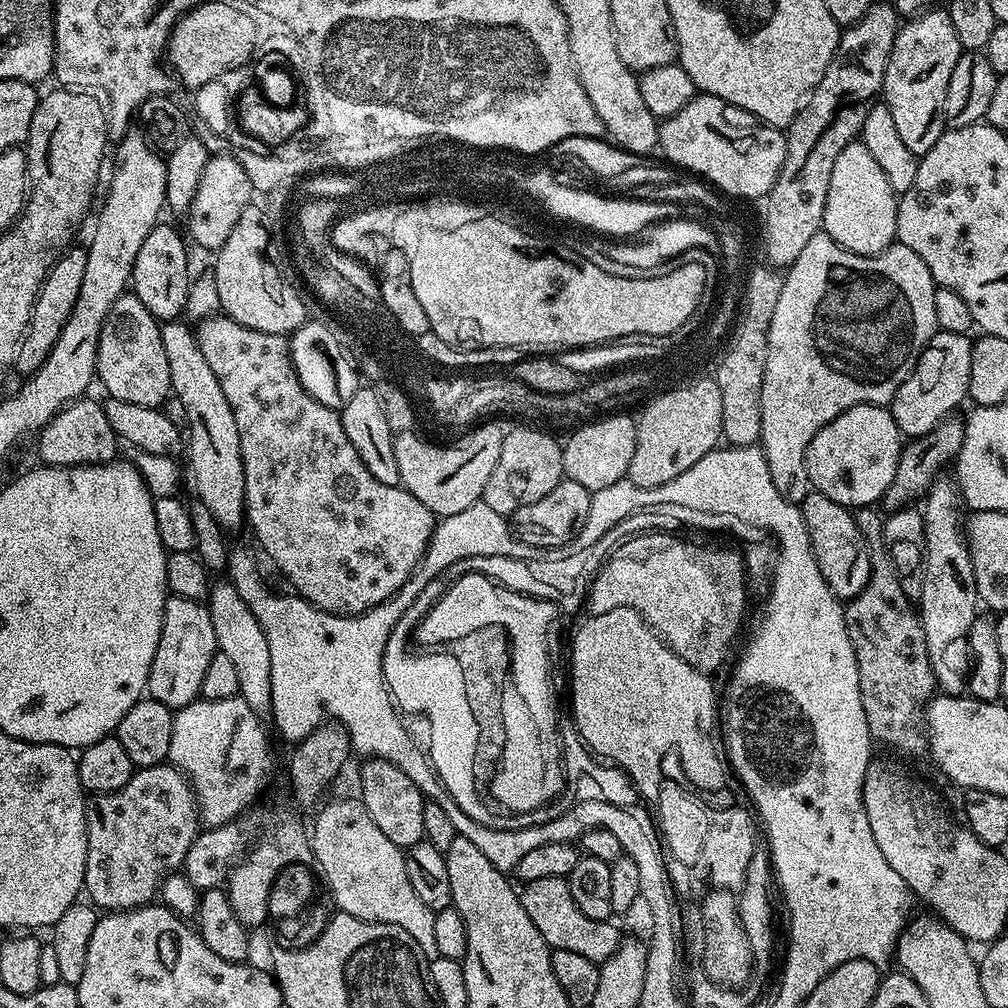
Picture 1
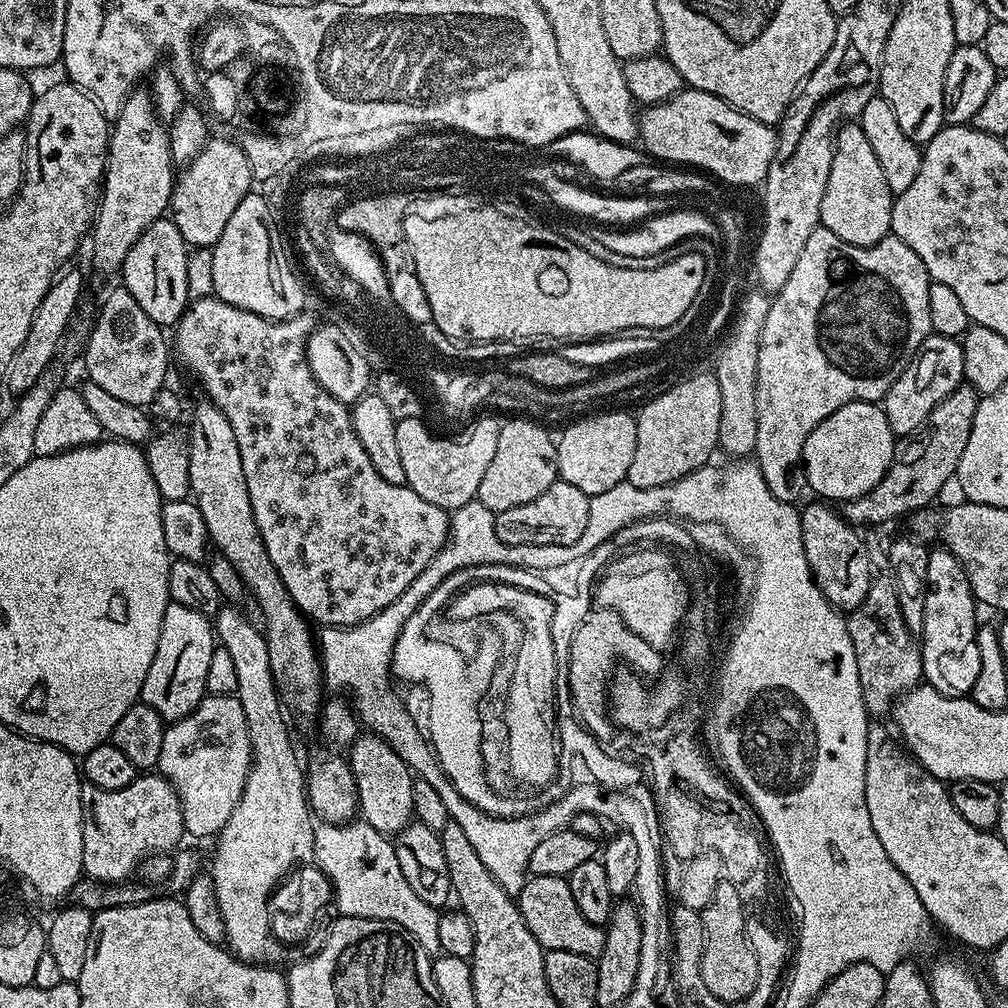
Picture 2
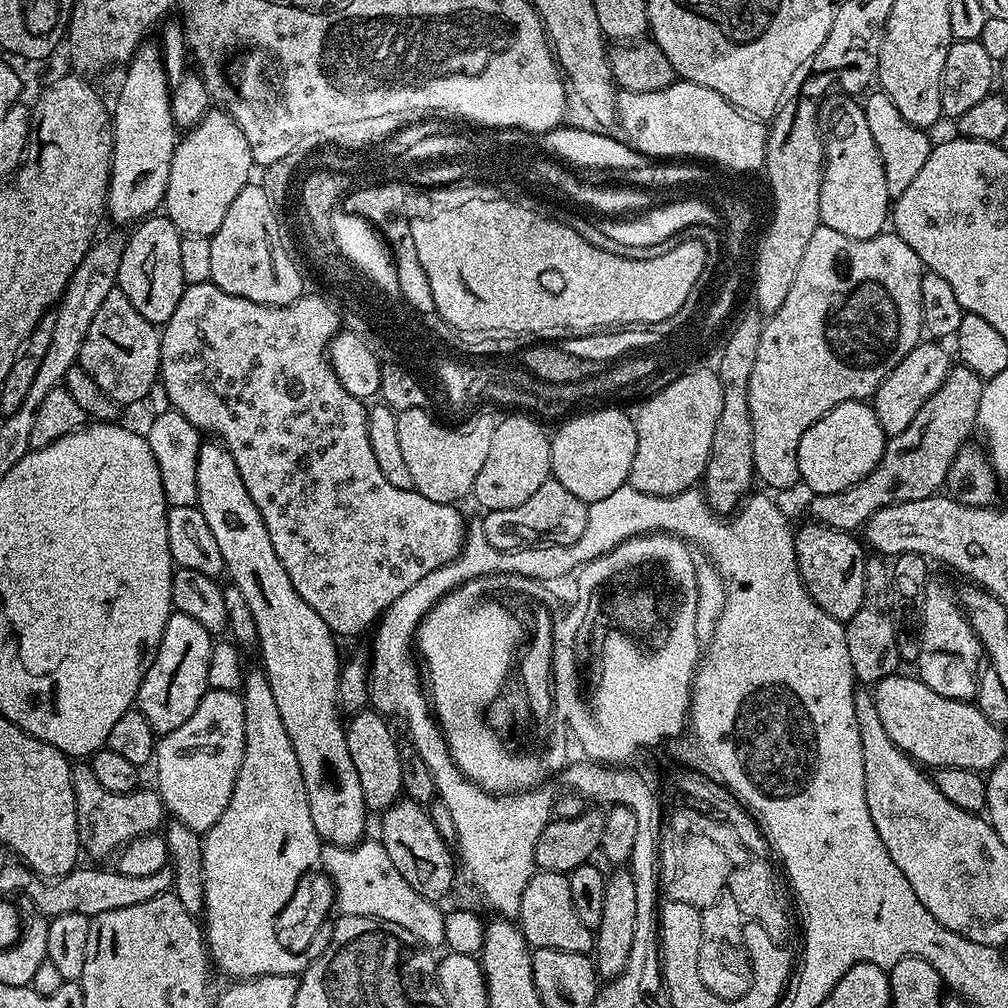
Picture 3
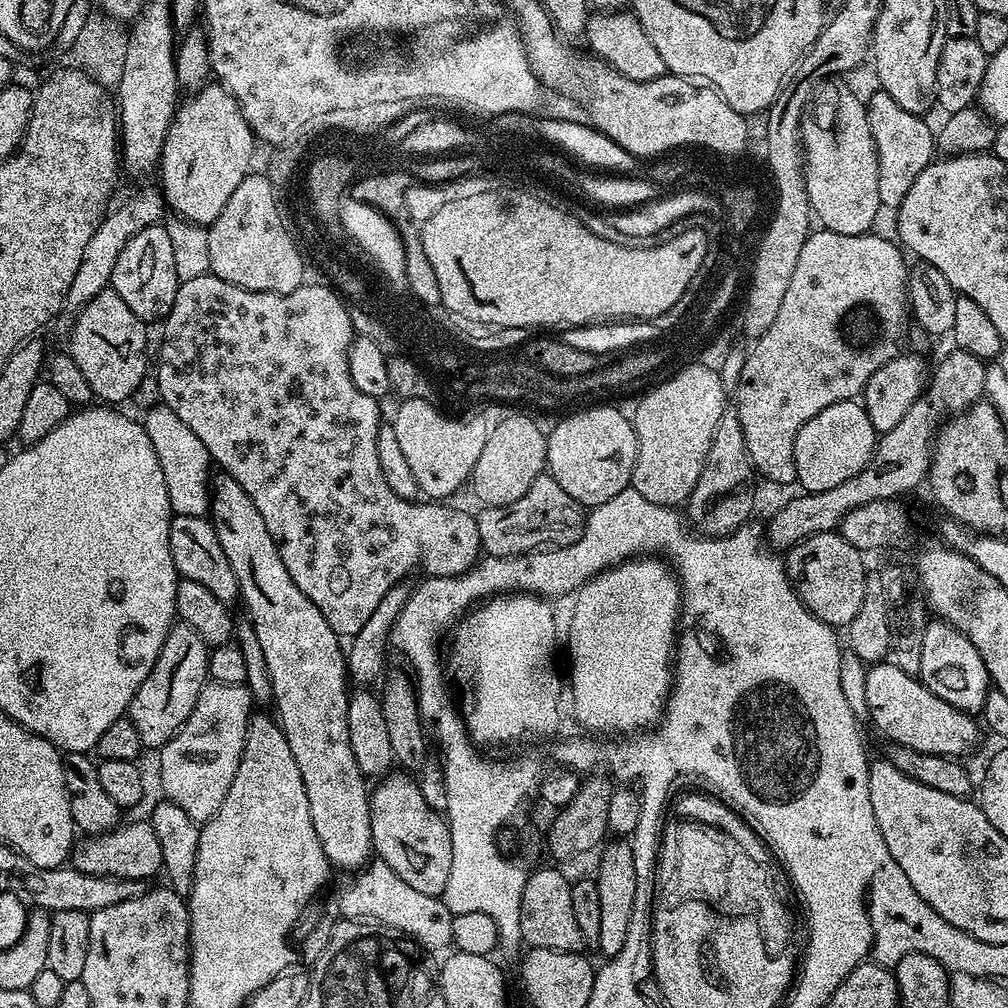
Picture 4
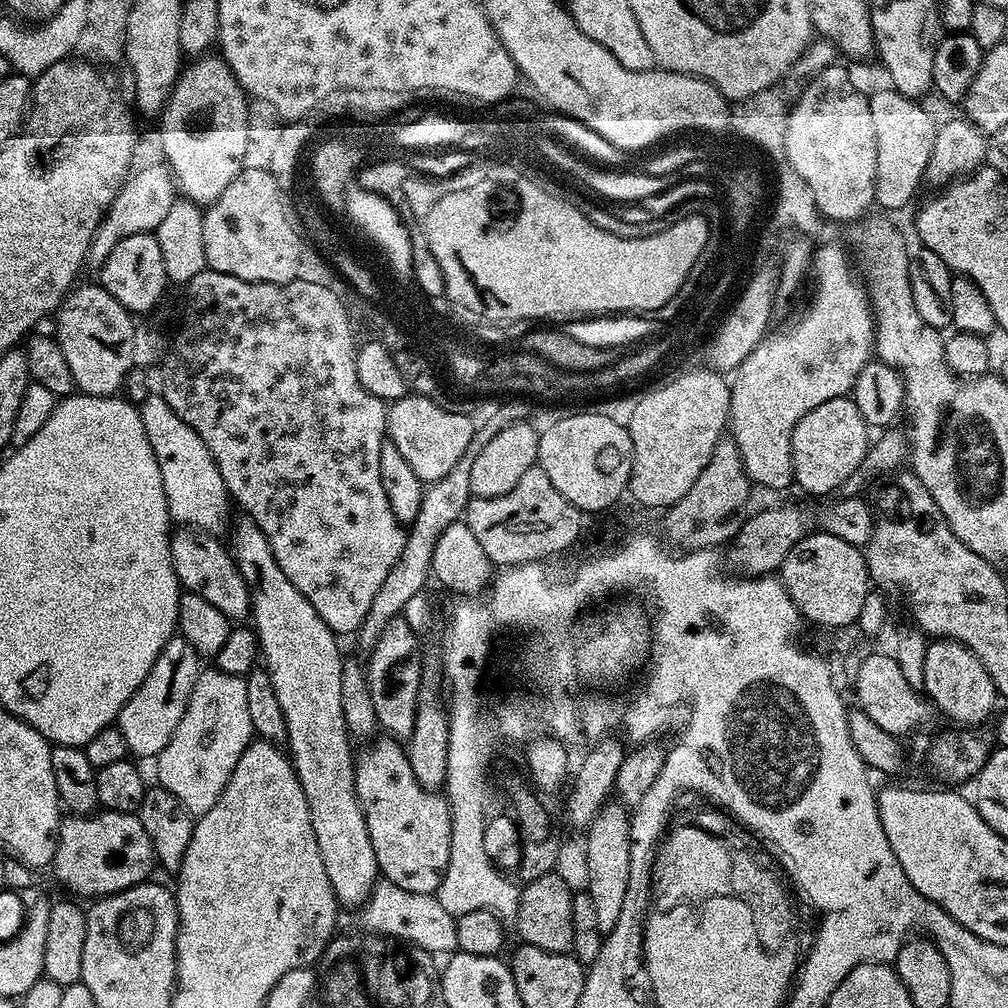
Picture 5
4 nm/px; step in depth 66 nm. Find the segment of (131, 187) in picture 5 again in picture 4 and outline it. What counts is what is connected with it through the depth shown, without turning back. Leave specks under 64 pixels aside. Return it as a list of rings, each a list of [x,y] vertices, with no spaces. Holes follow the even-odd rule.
[[[155,187],[148,188],[137,200],[128,200],[124,205],[113,207],[107,224],[99,227],[92,243],[86,244],[82,263],[78,271],[74,273],[74,282],[70,282],[70,290],[64,299],[64,308],[72,311],[72,314],[79,313],[96,295],[105,291],[112,283],[112,271],[114,262],[118,262],[118,254],[122,254],[122,246],[138,234],[138,230],[146,230],[146,226],[161,223],[160,215],[166,212],[164,197]]]

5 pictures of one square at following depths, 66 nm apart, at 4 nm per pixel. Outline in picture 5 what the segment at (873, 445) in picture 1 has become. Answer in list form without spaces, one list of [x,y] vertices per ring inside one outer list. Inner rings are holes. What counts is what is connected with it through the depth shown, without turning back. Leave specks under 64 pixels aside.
[[[848,396],[830,398],[822,406],[814,406],[794,426],[792,435],[792,474],[795,487],[812,496],[835,493],[858,470],[870,447],[868,423],[858,414],[858,406]]]

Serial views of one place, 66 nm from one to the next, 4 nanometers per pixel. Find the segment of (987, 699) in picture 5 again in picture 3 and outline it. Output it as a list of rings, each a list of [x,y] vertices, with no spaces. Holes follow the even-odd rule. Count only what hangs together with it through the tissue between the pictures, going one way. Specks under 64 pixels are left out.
[[[932,578],[925,583],[922,618],[924,627],[920,630],[919,679],[930,686],[930,690],[946,698],[971,701],[976,694],[976,677],[982,667],[980,639],[968,625],[957,597],[948,593],[942,581]]]

